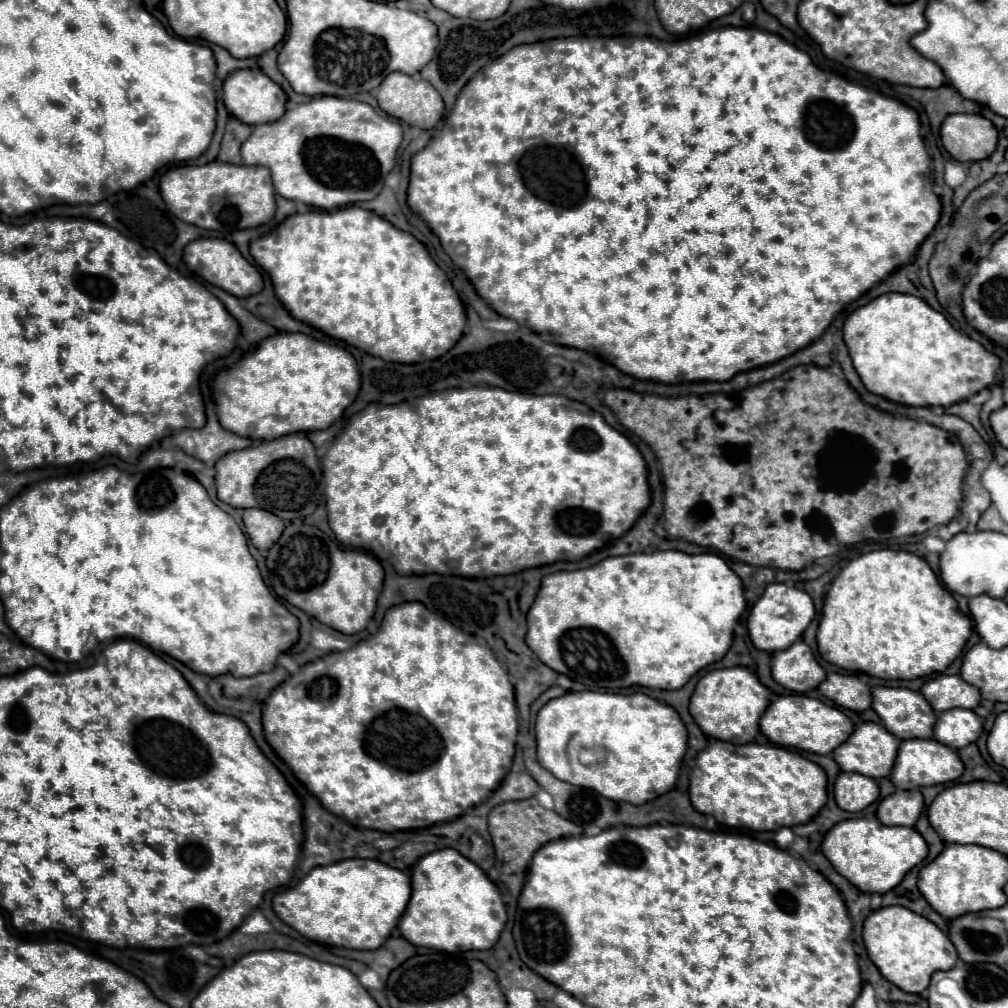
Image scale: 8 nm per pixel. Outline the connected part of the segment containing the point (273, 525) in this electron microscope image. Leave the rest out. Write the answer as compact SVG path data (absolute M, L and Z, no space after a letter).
M248 508L244 510L242 519L252 546L258 550L270 550L278 542L278 536L282 536L284 522L272 512L266 512L262 508Z

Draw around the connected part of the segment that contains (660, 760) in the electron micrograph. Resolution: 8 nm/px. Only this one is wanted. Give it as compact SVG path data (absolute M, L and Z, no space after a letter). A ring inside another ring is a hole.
M590 690L566 692L538 712L534 730L538 762L558 780L634 806L652 802L674 788L688 744L688 730L678 712L642 692L630 696ZM582 748L604 748L604 762L582 766L578 762Z

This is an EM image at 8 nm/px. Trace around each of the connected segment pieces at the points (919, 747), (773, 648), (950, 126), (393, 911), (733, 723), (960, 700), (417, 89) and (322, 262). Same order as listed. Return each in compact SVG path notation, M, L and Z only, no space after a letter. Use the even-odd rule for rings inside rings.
M904 740L898 750L898 758L894 764L894 770L890 774L890 780L896 788L912 790L912 788L924 788L934 784L946 784L954 782L964 774L964 764L956 750L946 748L944 744L938 744L938 740Z
M768 584L768 588L752 606L748 616L750 640L758 650L766 650L766 652L778 652L782 648L788 648L790 644L794 644L794 640L802 638L814 614L816 614L814 602L804 590L786 584Z
M950 114L940 128L944 148L954 160L978 162L996 150L998 132L980 114Z
M342 860L314 868L297 885L277 893L274 912L302 936L340 948L376 950L398 926L410 900L410 876L378 860Z
M736 666L710 670L698 680L690 698L690 714L706 736L732 744L748 744L758 734L758 720L766 710L766 704L770 704L770 690L752 670Z
M938 676L922 686L922 696L930 702L934 712L950 710L950 708L968 708L974 710L980 706L978 688L966 684L960 676Z
M392 72L390 76L386 76L386 80L380 84L378 94L376 94L378 106L392 118L398 118L410 126L416 128L434 128L442 116L444 116L444 102L440 98L440 94L436 92L436 88L430 82L424 80L414 80L408 74L402 72Z
M346 206L346 208L338 208L332 212L322 212L322 210L310 210L308 214L292 214L288 216L280 226L276 226L268 236L262 236L260 240L254 240L250 244L250 254L254 256L254 260L270 274L274 288L276 288L276 296L282 304L286 304L286 310L300 322L306 322L318 330L322 330L324 334L342 340L354 348L360 348L364 352L368 352L370 356L382 358L386 362L400 362L400 364L418 364L418 362L428 362L434 358L444 356L462 336L464 324L466 324L466 312L464 306L456 294L456 290L452 288L452 282L448 280L448 276L436 266L436 262L430 258L428 250L424 248L422 242L418 242L410 232L404 232L400 228L396 228L394 224L390 224L388 220L380 218L378 214L364 210L360 206Z

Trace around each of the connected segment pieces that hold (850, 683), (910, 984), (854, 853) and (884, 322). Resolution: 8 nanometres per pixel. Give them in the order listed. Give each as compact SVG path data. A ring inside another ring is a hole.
M832 672L818 686L820 694L838 704L840 708L848 708L854 712L868 710L872 706L872 688L860 682L854 674L838 674Z
M886 906L874 910L864 922L864 944L870 960L878 966L882 976L904 992L920 994L928 988L930 976L936 970L954 968L958 954L950 938L928 918L904 908Z
M878 818L842 820L830 828L822 842L822 852L832 866L850 880L860 892L886 894L928 856L928 844L916 828L884 826Z
M882 294L852 312L844 324L844 342L862 384L882 398L904 406L952 406L996 384L1000 358L980 342L960 334L922 298Z

